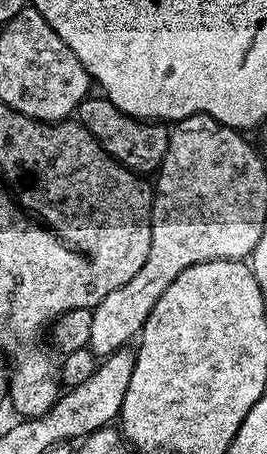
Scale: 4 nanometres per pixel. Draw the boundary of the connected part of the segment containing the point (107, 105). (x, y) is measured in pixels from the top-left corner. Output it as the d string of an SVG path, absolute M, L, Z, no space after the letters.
M106 97L84 99L79 104L77 119L89 129L89 133L93 133L93 137L103 146L103 150L114 157L122 167L128 167L136 173L155 173L163 164L169 145L169 131L162 122L134 119L131 115L121 113L121 109L117 109L117 105L110 103Z

